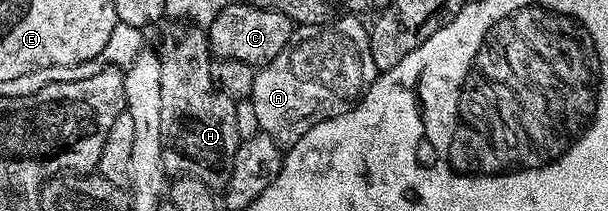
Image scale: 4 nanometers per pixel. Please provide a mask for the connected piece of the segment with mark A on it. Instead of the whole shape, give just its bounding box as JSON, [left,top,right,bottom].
[248,16,380,146]

